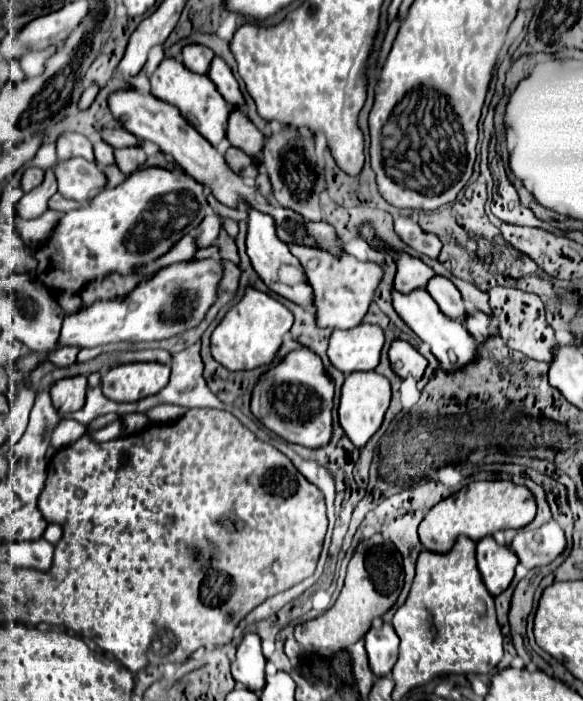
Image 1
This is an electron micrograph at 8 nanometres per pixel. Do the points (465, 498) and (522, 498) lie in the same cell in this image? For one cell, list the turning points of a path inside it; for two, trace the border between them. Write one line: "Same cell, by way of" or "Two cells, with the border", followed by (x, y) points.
Same cell, by way of (494, 512)

